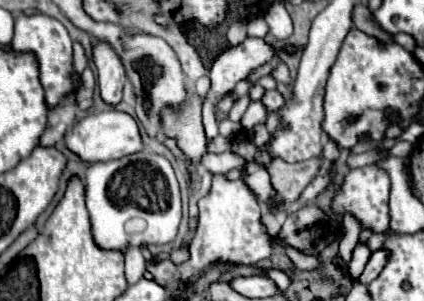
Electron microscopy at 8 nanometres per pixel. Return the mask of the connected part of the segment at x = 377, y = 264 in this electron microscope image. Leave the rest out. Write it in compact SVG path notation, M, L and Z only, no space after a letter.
M387 248L375 250L375 252L371 254L371 258L369 258L369 262L367 262L367 268L363 270L363 274L361 274L359 280L361 280L363 284L369 284L371 280L375 280L375 278L379 276L379 272L385 268L389 256L391 256L391 252L387 252Z

